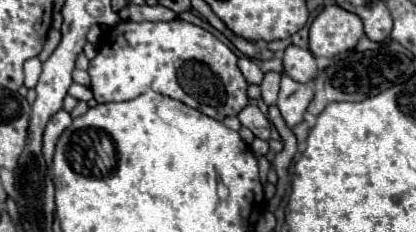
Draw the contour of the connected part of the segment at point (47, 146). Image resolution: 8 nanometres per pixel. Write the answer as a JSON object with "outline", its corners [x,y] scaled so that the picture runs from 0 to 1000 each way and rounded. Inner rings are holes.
{"outline":[[[144,474],[125,500],[125,517],[115,526],[111,560],[106,560],[106,621],[101,621],[101,655],[106,655],[106,690],[120,724],[125,707],[125,664],[130,664],[130,629],[144,595],[144,578],[173,534],[173,500],[159,483],[159,474]]]}

